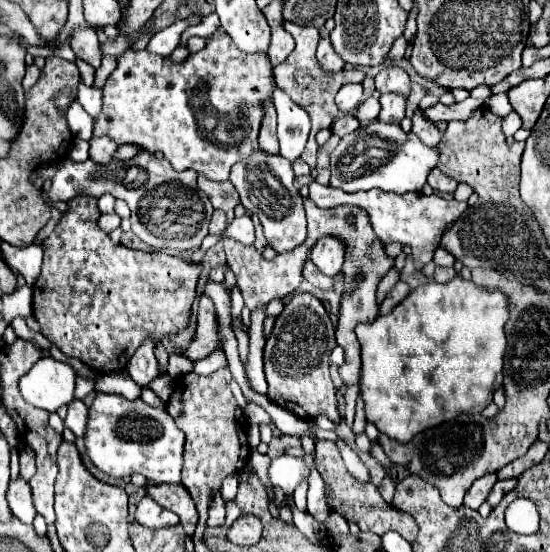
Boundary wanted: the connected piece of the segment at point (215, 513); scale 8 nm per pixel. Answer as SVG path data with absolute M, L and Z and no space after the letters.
M221 491L215 493L211 505L209 505L209 519L207 519L209 525L223 525L225 523L225 503L223 503L223 497L221 497Z

